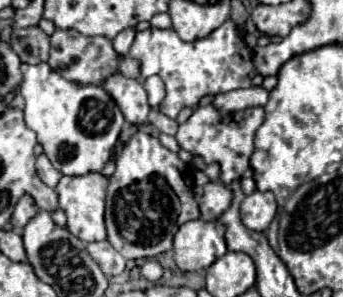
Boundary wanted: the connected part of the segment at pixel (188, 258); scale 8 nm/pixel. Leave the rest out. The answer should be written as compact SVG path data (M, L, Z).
M201 218L185 222L173 240L175 264L187 272L197 272L211 266L215 258L227 252L223 234L225 226L219 220L217 224Z

